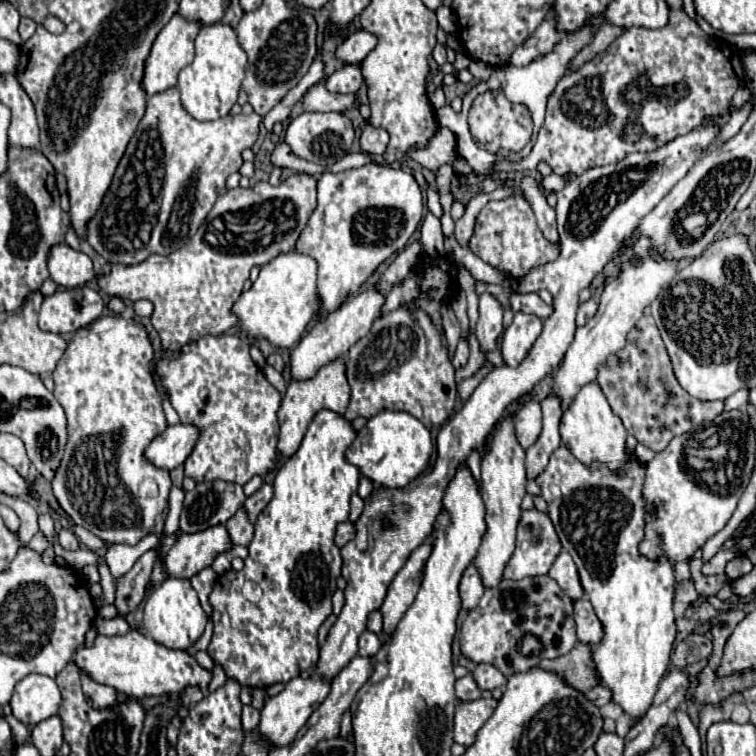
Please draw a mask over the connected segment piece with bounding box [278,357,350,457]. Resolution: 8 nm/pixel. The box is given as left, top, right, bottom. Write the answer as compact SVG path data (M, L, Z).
M342 357L334 359L332 363L324 365L318 369L318 373L310 379L300 379L300 381L290 381L288 391L284 393L280 411L278 411L278 421L280 421L280 441L278 441L278 451L284 457L290 457L296 453L296 449L302 443L302 437L314 419L314 415L320 409L332 409L336 413L344 413L350 401L350 385L346 381L346 361Z

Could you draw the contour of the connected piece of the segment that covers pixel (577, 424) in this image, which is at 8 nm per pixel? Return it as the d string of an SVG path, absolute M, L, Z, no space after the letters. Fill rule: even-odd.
M592 381L590 385L584 385L562 415L562 425L560 425L562 443L582 463L592 463L592 459L598 459L600 463L606 463L612 471L618 471L626 461L626 453L624 453L626 435L628 433L626 433L620 417L612 413L610 405L596 381Z

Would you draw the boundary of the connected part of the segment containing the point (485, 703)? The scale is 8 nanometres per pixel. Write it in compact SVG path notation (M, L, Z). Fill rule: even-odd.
M478 699L478 701L458 701L454 715L454 741L468 747L474 743L476 731L496 709L496 701Z

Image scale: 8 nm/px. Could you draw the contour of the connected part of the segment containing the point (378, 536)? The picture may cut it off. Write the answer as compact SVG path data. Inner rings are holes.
M704 117L704 123L690 133L668 141L666 145L650 153L630 153L616 165L604 165L588 169L582 175L576 175L570 185L558 191L558 231L560 231L560 255L556 261L530 269L522 281L518 281L520 291L540 291L548 289L554 297L552 315L544 319L544 331L534 343L528 357L518 367L496 367L470 395L464 407L452 415L440 429L436 439L436 465L416 477L410 485L402 489L376 487L366 499L364 511L354 523L356 537L348 541L342 553L342 577L346 579L344 589L344 607L332 625L326 643L320 647L320 659L316 663L316 673L332 681L358 653L358 637L366 629L366 619L372 611L380 609L388 585L408 561L410 553L418 549L430 529L434 527L436 515L442 507L444 489L454 477L458 465L466 463L470 451L480 447L486 435L492 431L494 423L502 417L504 409L514 403L518 397L530 393L546 375L550 375L560 363L562 357L574 339L574 317L578 309L578 295L590 285L590 281L606 267L606 261L618 253L618 249L632 239L640 221L660 203L660 199L690 171L690 167L704 157L708 145L718 139L722 125L720 117Z

